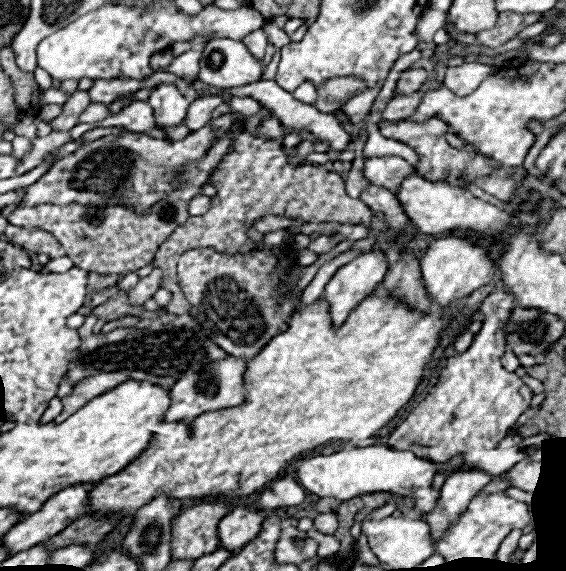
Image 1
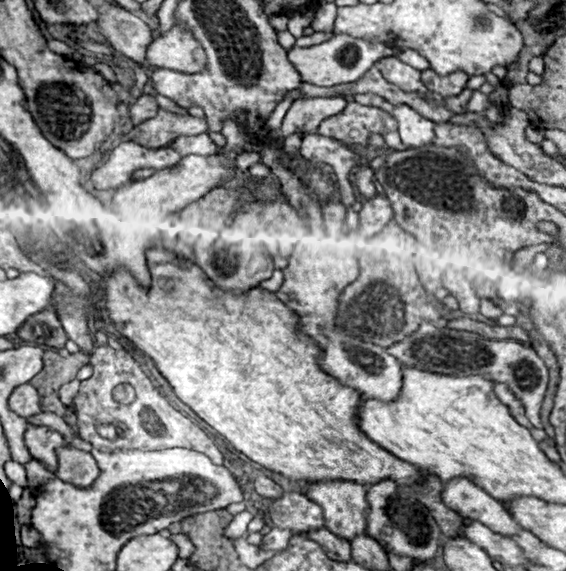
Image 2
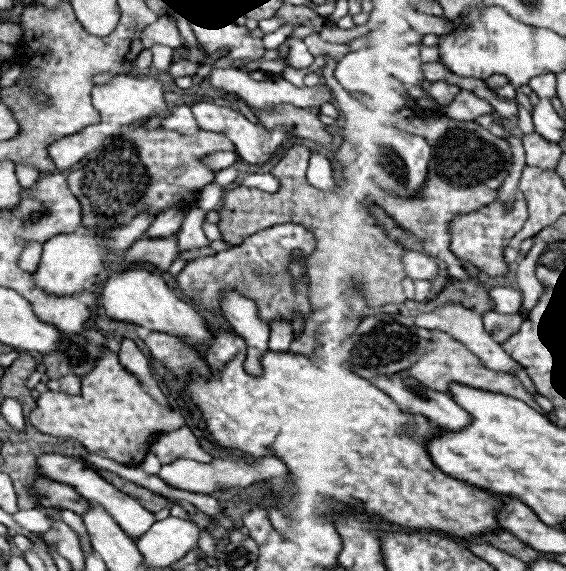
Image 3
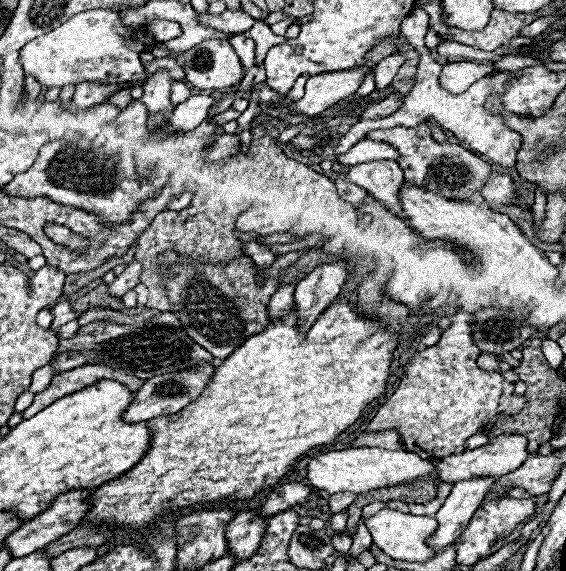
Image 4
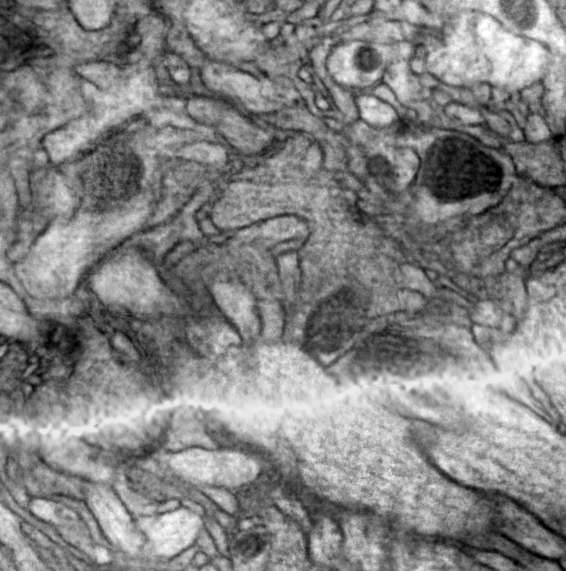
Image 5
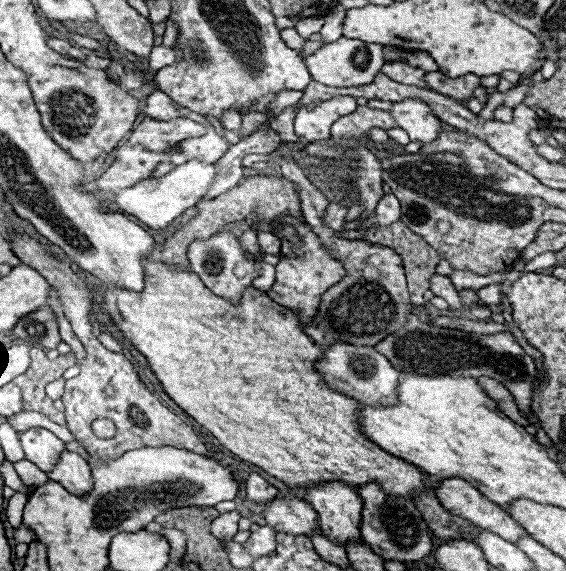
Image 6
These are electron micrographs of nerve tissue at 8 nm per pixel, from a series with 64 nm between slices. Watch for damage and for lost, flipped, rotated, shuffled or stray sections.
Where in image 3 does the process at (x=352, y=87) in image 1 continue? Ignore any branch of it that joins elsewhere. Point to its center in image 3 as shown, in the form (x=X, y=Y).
(x=260, y=96)

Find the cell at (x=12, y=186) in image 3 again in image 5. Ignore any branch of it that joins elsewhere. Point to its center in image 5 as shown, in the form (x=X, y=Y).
(x=2, y=193)

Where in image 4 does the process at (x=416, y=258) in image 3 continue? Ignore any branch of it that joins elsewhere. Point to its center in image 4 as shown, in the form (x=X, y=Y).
(x=127, y=281)

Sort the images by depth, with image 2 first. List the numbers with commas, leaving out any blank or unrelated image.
2, 6, 1, 4, 5, 3

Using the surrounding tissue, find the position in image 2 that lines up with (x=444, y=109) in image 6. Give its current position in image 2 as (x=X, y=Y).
(x=434, y=107)

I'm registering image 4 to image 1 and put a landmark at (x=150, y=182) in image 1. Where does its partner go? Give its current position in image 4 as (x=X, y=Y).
(x=124, y=178)

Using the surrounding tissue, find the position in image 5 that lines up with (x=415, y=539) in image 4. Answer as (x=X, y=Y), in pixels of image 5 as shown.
(x=150, y=539)

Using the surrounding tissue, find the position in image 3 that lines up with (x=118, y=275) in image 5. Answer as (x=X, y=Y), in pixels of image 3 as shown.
(x=124, y=282)

